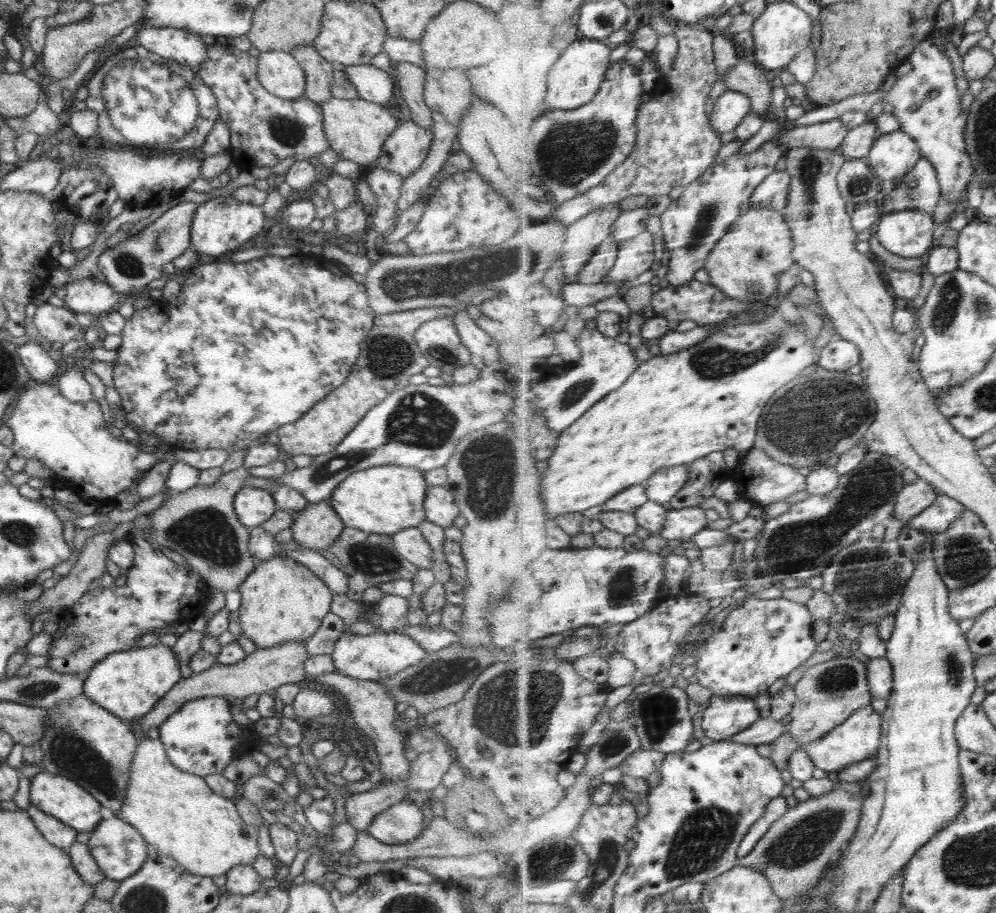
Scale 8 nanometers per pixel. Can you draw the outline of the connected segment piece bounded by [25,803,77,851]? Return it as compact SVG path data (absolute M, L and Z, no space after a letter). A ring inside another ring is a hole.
M29 803L25 810L30 815L36 828L51 845L68 851L72 843L76 841L77 830L70 828L70 826L60 822L57 818L42 812L32 803Z

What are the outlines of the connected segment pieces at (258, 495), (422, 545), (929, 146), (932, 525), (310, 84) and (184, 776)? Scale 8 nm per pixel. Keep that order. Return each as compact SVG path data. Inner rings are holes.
M247 485L236 491L233 508L235 517L250 529L261 526L278 509L270 492Z
M418 527L400 530L391 536L398 551L408 562L419 569L430 569L433 563L433 550L423 538Z
M934 35L918 46L909 61L914 69L910 74L898 77L896 84L889 91L880 89L878 92L852 96L828 106L818 106L796 120L790 120L781 103L777 103L774 109L776 118L795 128L840 119L853 110L869 113L872 106L878 102L891 104L894 106L894 114L900 119L901 130L911 134L919 142L923 156L936 165L944 196L951 199L952 204L954 200L957 206L963 206L962 196L966 195L972 176L977 176L977 168L967 147L967 124L970 121L970 113L962 113L962 94L956 84L954 62L948 54L934 45Z
M940 495L935 503L913 518L908 527L934 534L948 530L967 510L967 506L957 498Z
M296 46L290 51L290 54L305 73L304 97L319 104L332 97L333 72L331 63L322 58L313 46Z
M159 738L138 740L130 770L125 799L118 816L131 824L148 845L173 858L191 874L202 877L226 875L233 866L252 865L261 855L258 828L240 818L234 800L216 794L201 776L177 769L168 760Z

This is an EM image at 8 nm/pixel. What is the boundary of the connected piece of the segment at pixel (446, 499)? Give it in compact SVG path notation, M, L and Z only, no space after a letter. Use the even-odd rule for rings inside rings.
M445 486L427 487L424 512L426 520L442 527L452 525L454 518L460 515L453 494Z

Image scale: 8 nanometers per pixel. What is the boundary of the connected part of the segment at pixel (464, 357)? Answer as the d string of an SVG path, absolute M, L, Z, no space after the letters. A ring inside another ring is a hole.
M452 317L434 318L418 327L413 334L414 345L427 358L428 364L438 366L441 372L452 373L456 368L471 363L471 354L468 348L462 344L457 333Z

